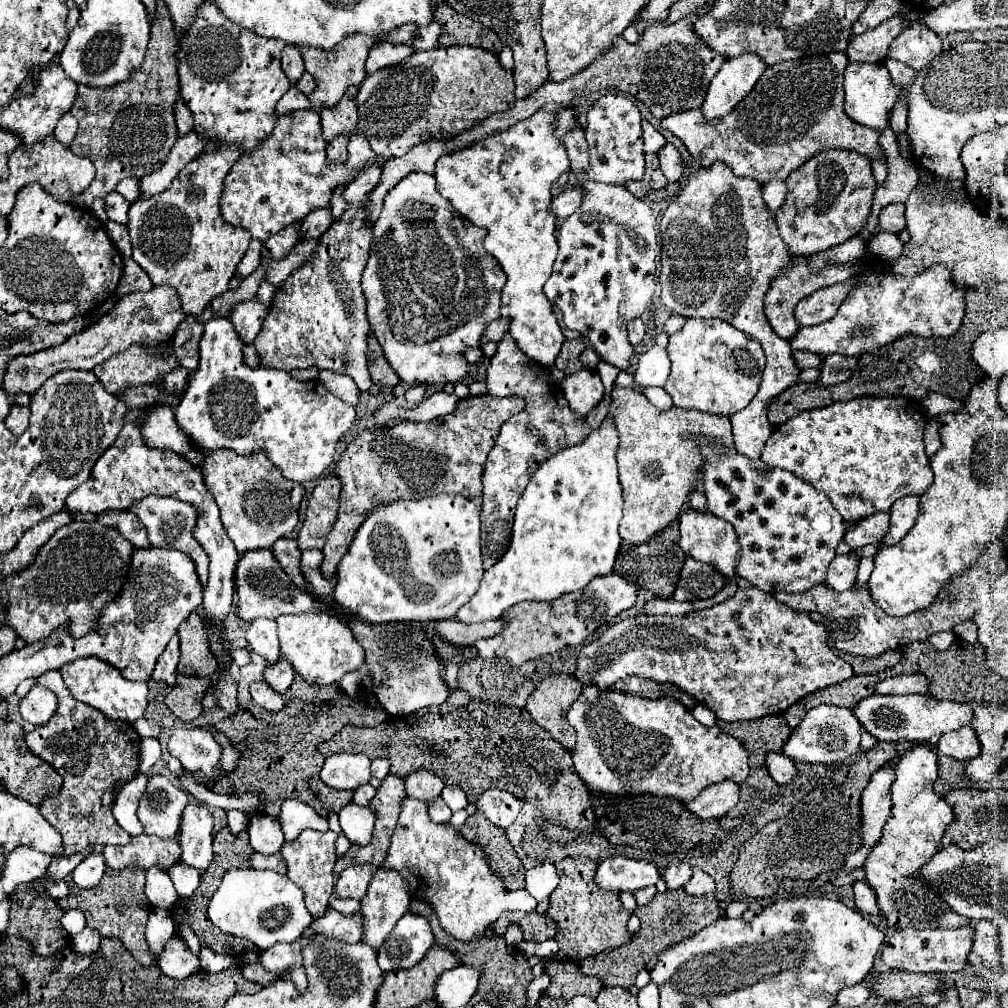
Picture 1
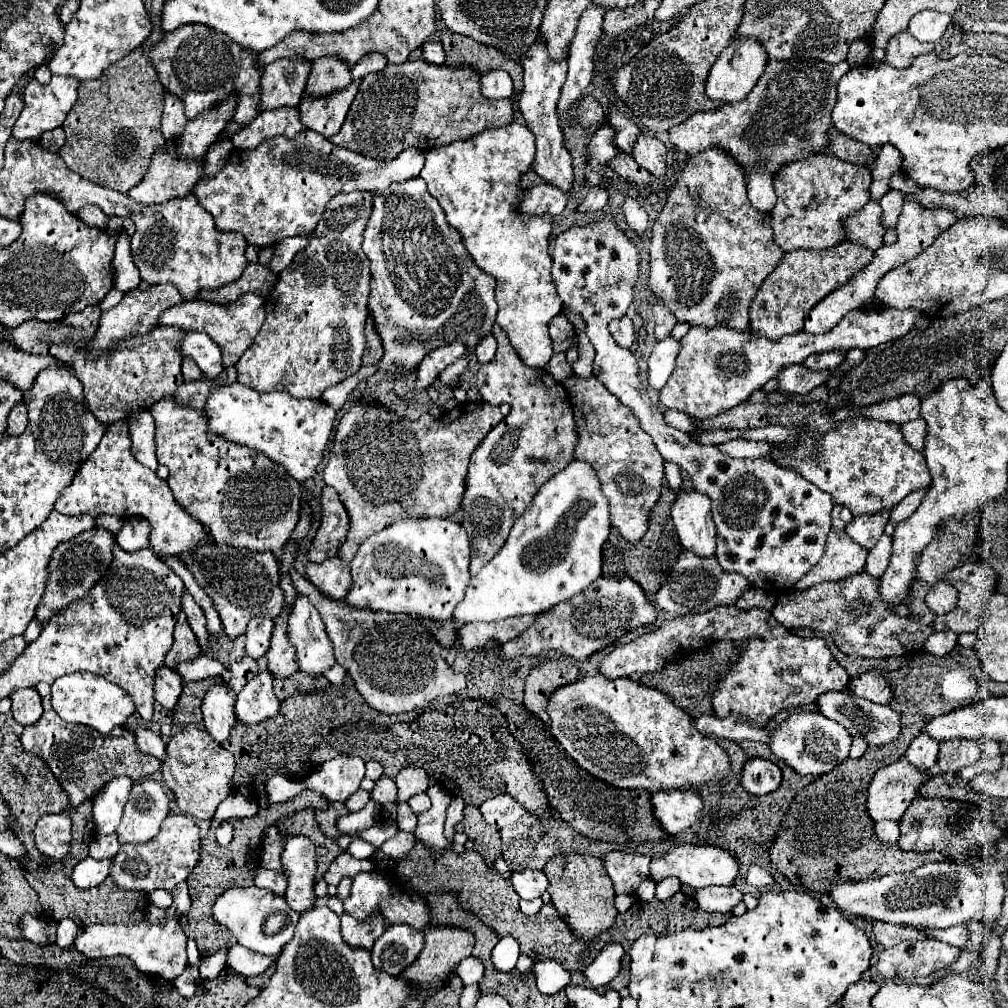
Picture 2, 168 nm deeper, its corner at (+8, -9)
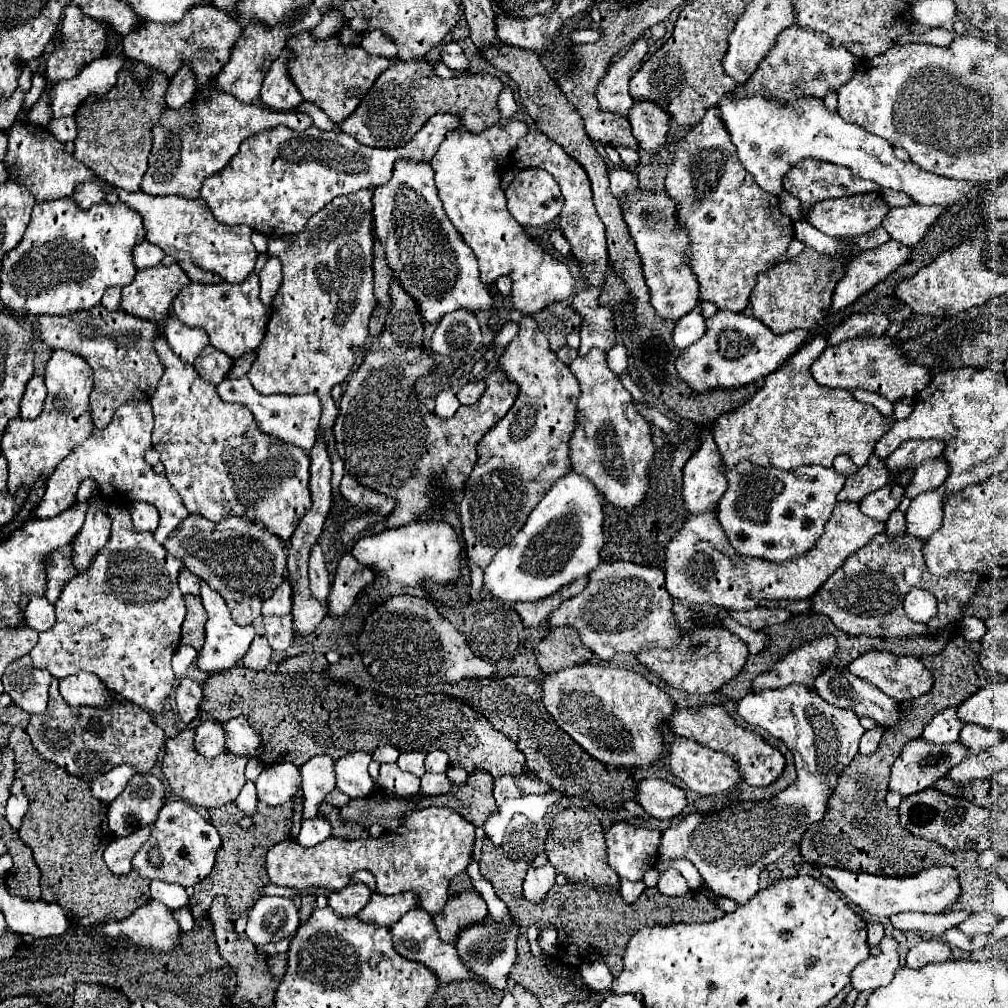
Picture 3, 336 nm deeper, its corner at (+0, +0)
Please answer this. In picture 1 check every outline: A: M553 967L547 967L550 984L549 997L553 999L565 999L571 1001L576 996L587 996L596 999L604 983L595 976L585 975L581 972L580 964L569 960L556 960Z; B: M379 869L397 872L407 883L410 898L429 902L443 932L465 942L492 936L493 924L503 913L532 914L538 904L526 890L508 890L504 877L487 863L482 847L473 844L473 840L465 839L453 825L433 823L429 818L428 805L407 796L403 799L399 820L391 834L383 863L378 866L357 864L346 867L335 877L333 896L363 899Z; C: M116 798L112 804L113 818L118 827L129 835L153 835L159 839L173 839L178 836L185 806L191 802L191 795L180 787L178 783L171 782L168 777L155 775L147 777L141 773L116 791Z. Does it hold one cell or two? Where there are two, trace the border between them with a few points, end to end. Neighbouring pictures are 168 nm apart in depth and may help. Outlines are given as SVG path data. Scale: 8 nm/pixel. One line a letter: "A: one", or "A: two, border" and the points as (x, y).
A: one
B: one
C: two, border (150, 777), (146, 782), (146, 787), (140, 796), (136, 808), (136, 817), (144, 832)

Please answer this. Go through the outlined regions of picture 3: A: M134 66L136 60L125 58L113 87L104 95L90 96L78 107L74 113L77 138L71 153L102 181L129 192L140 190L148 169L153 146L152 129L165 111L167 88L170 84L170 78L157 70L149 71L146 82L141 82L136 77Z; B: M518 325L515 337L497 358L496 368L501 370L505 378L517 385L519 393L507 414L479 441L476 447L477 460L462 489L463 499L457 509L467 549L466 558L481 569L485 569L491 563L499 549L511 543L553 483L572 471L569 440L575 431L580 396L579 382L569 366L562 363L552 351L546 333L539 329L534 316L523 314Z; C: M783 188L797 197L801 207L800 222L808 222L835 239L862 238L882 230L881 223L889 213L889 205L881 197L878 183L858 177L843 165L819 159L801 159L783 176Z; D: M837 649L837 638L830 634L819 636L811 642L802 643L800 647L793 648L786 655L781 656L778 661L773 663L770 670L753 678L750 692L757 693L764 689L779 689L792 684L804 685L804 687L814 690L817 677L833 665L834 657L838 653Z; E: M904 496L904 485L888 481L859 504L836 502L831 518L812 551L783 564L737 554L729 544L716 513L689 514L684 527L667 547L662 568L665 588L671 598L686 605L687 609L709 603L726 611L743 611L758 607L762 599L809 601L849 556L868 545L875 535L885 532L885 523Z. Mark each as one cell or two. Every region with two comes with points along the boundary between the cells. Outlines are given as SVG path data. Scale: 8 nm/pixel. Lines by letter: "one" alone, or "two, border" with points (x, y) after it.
A: one
B: one
C: two, border (877, 192), (863, 192), (820, 200), (809, 210), (807, 215), (808, 221)
D: one
E: two, border (858, 504), (858, 508), (864, 514), (884, 523)

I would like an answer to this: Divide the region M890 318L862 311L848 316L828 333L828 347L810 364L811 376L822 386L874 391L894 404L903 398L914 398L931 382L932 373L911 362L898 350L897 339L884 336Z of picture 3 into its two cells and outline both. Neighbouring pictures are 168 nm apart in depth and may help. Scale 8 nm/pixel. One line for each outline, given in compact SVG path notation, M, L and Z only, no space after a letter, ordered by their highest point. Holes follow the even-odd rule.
M862 311L848 316L828 333L828 347L838 347L850 339L861 336L884 336L890 327L890 318L884 315Z
M861 336L840 343L838 347L827 347L810 364L811 376L822 386L874 391L894 404L903 398L914 398L931 382L932 373L911 362L898 350L897 339L886 336Z

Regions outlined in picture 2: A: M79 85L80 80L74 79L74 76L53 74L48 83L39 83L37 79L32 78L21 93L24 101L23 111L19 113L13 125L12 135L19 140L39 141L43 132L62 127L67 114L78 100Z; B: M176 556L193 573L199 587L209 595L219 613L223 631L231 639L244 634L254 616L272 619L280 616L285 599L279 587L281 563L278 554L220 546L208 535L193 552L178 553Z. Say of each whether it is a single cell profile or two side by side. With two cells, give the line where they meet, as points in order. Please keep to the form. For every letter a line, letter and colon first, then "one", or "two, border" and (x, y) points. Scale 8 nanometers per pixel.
A: one
B: one

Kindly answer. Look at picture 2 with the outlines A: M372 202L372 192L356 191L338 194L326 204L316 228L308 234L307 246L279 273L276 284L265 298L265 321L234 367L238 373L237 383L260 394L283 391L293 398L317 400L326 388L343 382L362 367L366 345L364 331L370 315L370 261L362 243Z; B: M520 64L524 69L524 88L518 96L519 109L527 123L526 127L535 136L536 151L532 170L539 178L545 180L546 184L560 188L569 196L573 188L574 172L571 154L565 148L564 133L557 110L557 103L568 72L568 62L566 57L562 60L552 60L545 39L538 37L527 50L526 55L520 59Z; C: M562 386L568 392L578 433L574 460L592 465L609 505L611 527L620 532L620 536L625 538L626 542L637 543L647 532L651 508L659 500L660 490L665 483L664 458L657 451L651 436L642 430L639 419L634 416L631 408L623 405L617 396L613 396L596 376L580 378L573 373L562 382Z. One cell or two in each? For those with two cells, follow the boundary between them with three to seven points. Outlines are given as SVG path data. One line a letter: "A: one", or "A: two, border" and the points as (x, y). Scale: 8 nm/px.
A: one
B: one
C: one

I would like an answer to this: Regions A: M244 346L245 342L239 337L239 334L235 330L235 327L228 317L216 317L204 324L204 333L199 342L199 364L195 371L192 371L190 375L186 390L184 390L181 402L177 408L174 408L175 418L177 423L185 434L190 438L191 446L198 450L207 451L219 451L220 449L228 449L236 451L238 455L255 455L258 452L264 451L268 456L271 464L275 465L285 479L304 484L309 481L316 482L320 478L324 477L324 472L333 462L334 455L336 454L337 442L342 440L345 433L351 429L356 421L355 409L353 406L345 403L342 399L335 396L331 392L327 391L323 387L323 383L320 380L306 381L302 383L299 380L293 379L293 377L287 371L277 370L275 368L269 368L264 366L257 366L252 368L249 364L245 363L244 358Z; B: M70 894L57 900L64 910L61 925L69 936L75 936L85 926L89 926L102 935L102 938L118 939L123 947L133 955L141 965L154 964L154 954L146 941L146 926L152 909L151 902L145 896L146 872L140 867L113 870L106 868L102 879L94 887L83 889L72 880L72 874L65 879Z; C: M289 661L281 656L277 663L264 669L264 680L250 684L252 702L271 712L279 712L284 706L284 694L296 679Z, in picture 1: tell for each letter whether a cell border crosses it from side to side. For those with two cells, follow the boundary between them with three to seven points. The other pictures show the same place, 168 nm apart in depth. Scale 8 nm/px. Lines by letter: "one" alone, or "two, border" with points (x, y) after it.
A: one
B: two, border (64, 910), (76, 908), (84, 916), (86, 925)
C: two, border (264, 679), (276, 692), (283, 696)

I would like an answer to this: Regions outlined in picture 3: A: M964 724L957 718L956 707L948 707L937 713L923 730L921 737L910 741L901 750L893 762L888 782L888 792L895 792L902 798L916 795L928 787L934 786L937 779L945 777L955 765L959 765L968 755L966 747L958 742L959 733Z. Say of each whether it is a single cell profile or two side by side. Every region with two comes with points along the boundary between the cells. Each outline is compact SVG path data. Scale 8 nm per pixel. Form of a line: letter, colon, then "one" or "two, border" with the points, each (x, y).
A: two, border (921, 738), (935, 743), (957, 742)

